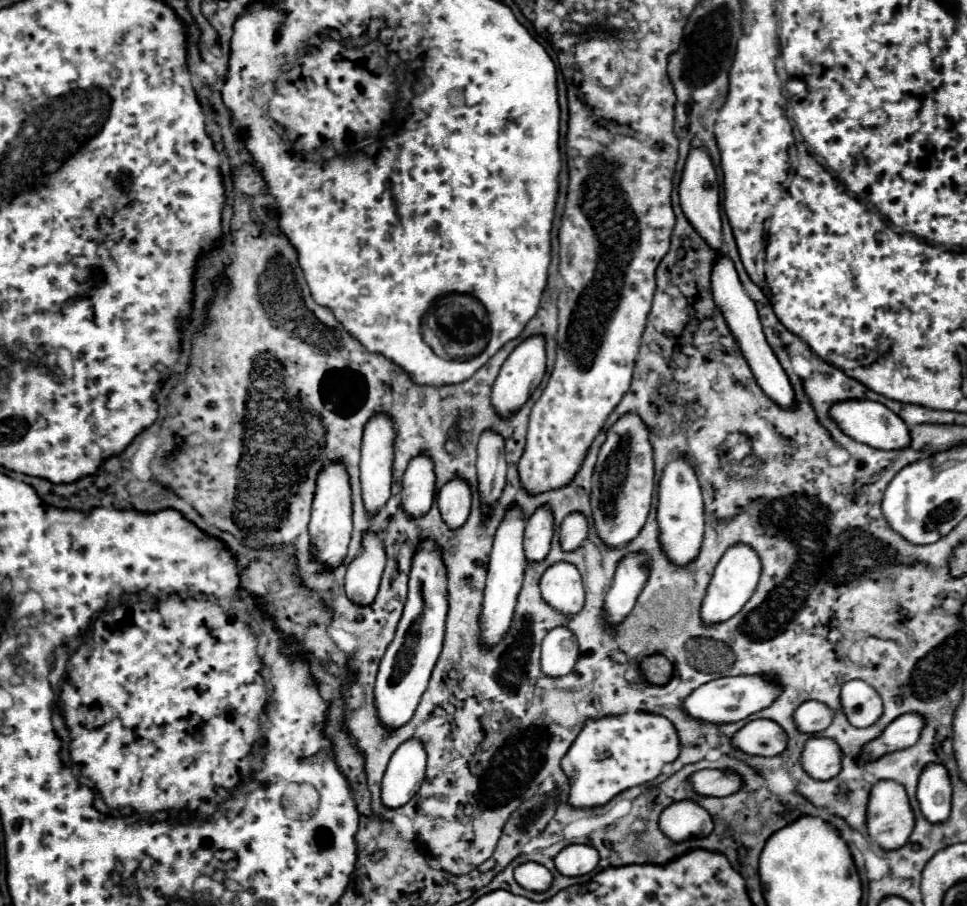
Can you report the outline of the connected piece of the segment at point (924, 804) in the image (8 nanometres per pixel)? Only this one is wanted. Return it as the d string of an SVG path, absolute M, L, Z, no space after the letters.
M931 762L925 766L919 778L917 800L921 812L929 822L943 822L951 814L951 778L943 764Z

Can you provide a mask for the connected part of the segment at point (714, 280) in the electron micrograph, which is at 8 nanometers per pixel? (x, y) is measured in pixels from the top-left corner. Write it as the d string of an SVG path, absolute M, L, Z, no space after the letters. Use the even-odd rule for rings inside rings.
M721 254L719 260L715 262L713 266L713 276L711 276L711 288L713 288L713 298L715 302L721 306L721 312L725 314L725 320L727 320L727 326L731 330L731 334L735 336L735 340L739 342L741 346L741 352L749 364L749 368L753 370L753 376L757 378L757 384L763 388L763 392L779 406L783 408L789 408L793 406L793 388L789 384L789 378L787 374L783 372L777 356L773 354L771 346L767 344L765 340L765 334L763 334L763 328L761 328L761 322L759 322L759 316L757 316L757 308L753 304L753 300L745 294L741 282L739 282L739 276L733 268L733 262L729 260L729 256Z

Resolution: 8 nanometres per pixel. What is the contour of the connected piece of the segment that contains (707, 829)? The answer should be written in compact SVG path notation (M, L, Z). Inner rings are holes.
M679 800L661 812L659 826L663 834L681 842L691 836L705 836L713 830L713 820L709 812L695 800Z

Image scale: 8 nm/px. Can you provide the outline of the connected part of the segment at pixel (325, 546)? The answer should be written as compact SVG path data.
M341 460L325 464L315 480L315 498L311 508L311 550L317 560L321 560L327 568L341 564L347 554L349 538L351 538L351 516L353 516L353 500L351 500L351 484L347 468Z

